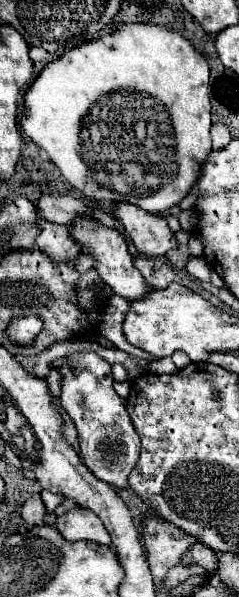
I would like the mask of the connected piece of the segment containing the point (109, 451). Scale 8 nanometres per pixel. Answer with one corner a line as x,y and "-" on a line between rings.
91,354
91,370
77,370
71,362
59,366
59,370
63,374
59,400
77,426
83,464
99,480
117,488
127,488
127,476
137,464
141,446
126,410
126,402
113,390
111,364
97,354

